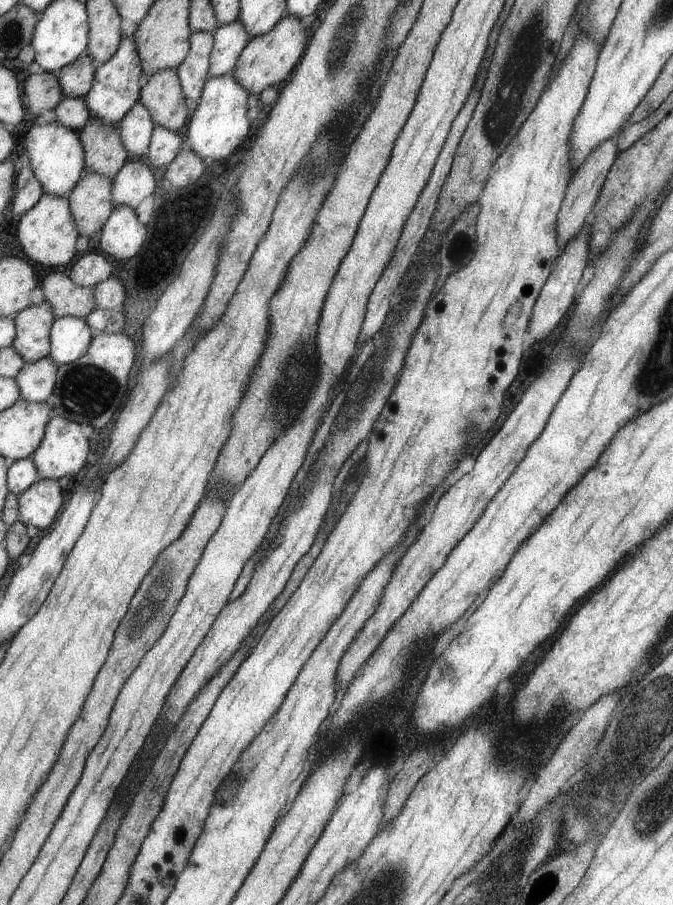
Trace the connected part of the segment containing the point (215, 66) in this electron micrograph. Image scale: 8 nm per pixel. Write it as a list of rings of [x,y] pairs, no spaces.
[[[241,18],[227,25],[220,25],[214,32],[209,72],[214,77],[233,74],[242,49],[251,39]]]

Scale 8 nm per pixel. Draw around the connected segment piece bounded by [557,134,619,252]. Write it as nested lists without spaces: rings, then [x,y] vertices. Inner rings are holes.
[[[612,137],[605,140],[605,143],[599,144],[598,148],[593,150],[593,154],[585,160],[584,164],[573,174],[569,180],[569,186],[565,192],[564,202],[557,218],[557,240],[560,246],[560,252],[567,247],[567,244],[588,224],[588,218],[593,212],[593,208],[600,198],[601,188],[608,178],[613,164],[617,160],[616,141],[619,137]]]

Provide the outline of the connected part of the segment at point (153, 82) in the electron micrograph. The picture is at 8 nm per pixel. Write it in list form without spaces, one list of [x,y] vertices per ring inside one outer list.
[[[175,69],[155,72],[141,88],[140,102],[148,109],[152,120],[173,131],[188,122],[186,99]]]

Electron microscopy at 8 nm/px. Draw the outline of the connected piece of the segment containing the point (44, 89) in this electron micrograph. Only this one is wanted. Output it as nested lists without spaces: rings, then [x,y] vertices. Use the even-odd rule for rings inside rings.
[[[44,71],[44,74],[30,75],[24,84],[26,108],[32,116],[54,110],[62,100],[61,84],[54,74]]]

